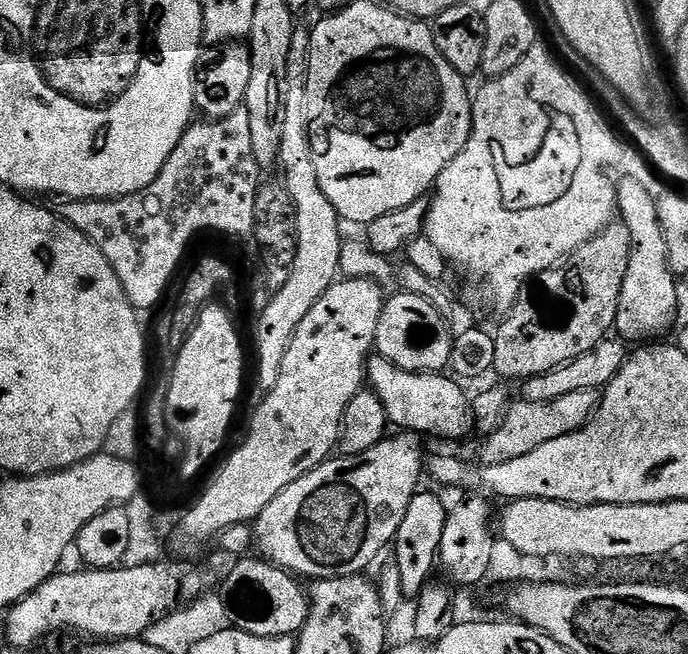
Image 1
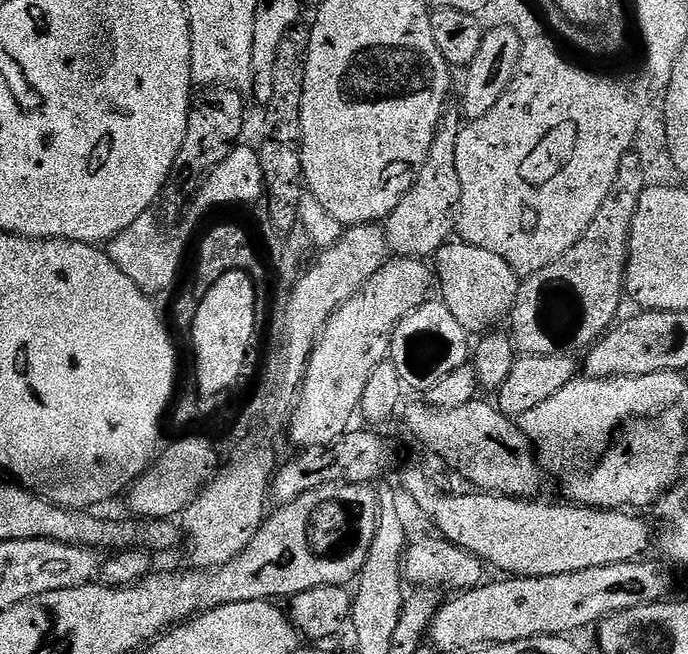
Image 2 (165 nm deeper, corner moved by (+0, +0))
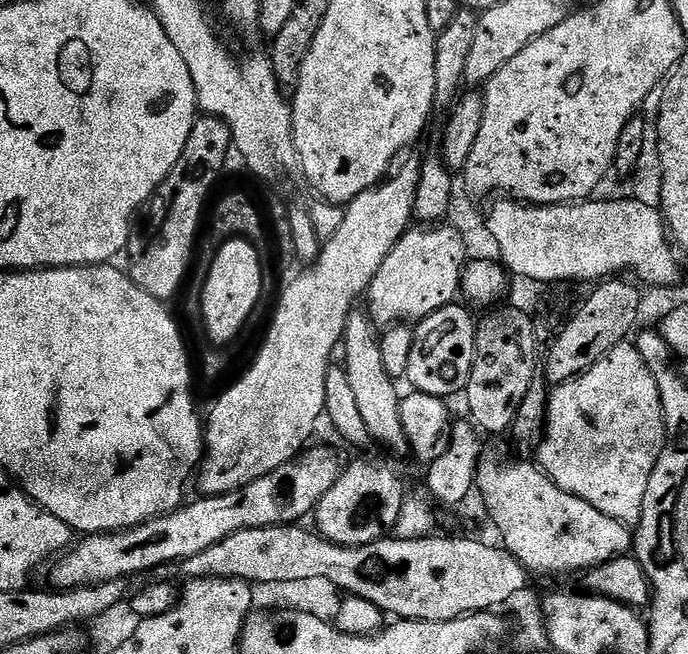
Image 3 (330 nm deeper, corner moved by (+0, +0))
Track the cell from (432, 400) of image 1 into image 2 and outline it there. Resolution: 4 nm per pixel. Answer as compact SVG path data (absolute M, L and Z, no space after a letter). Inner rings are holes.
M475 398L457 408L436 408L424 402L412 404L408 408L408 432L426 451L433 452L440 460L445 460L458 475L465 476L476 487L473 489L481 493L513 498L532 498L537 495L541 469L538 467L534 449L524 437L519 423L495 403L487 404L482 398Z

